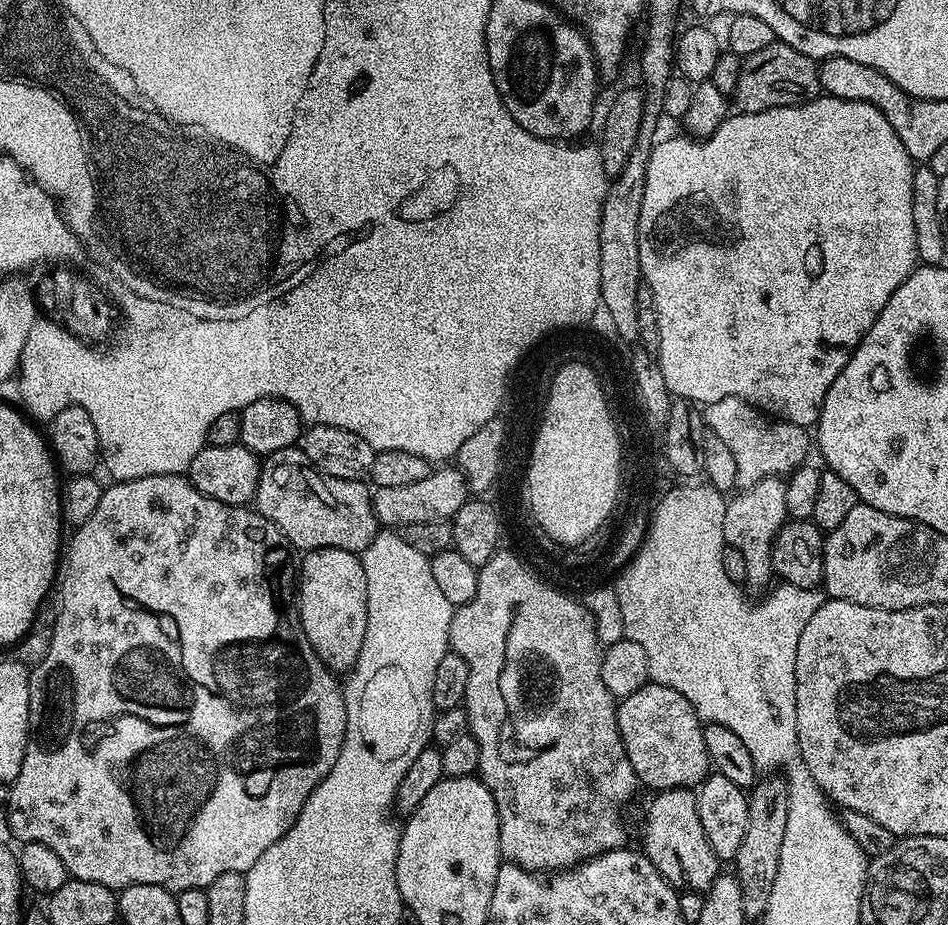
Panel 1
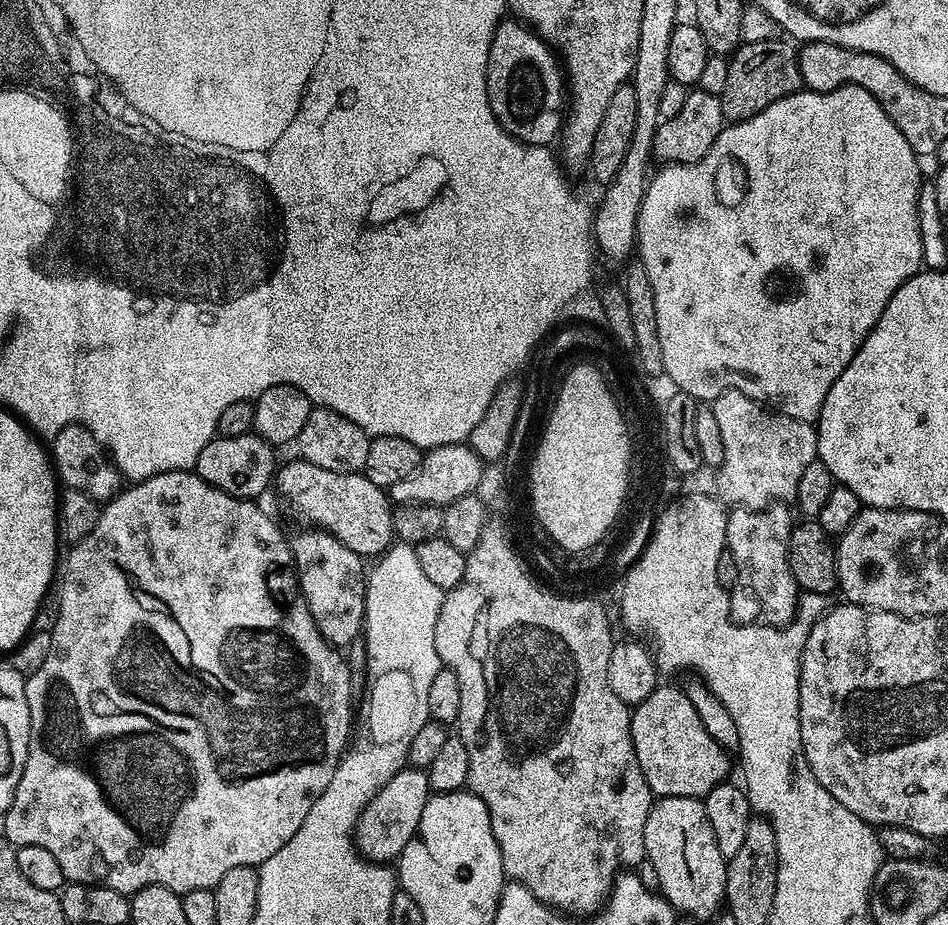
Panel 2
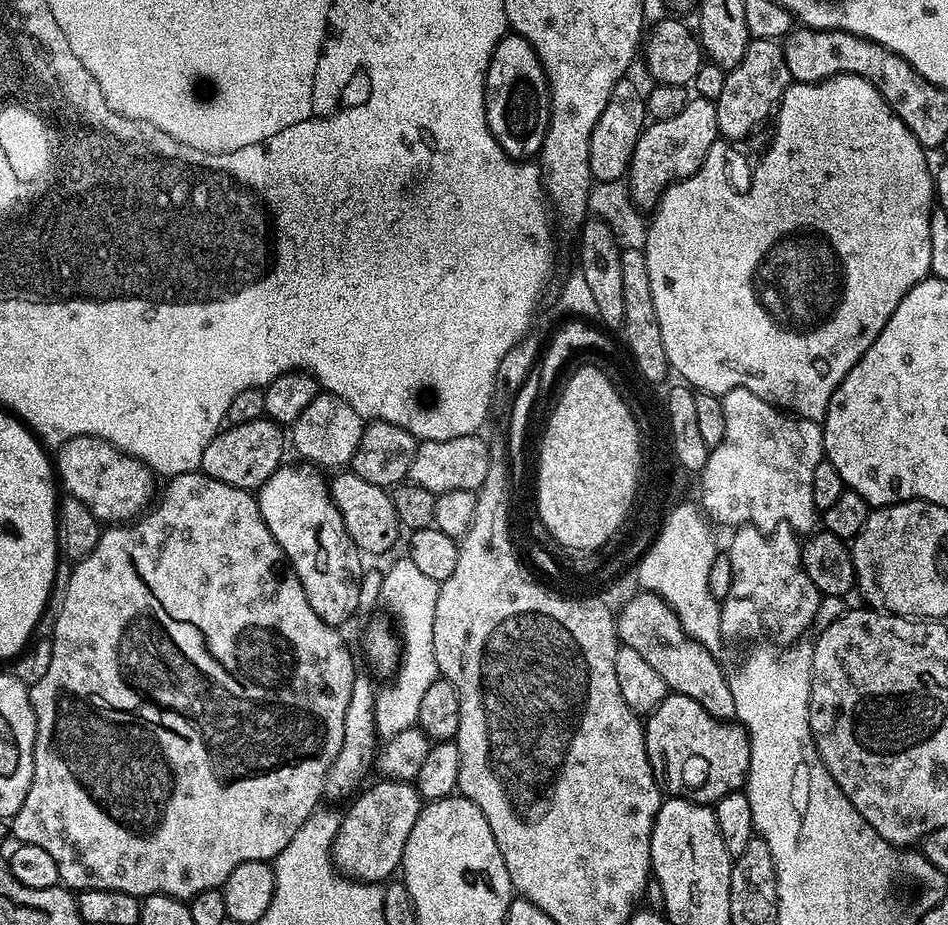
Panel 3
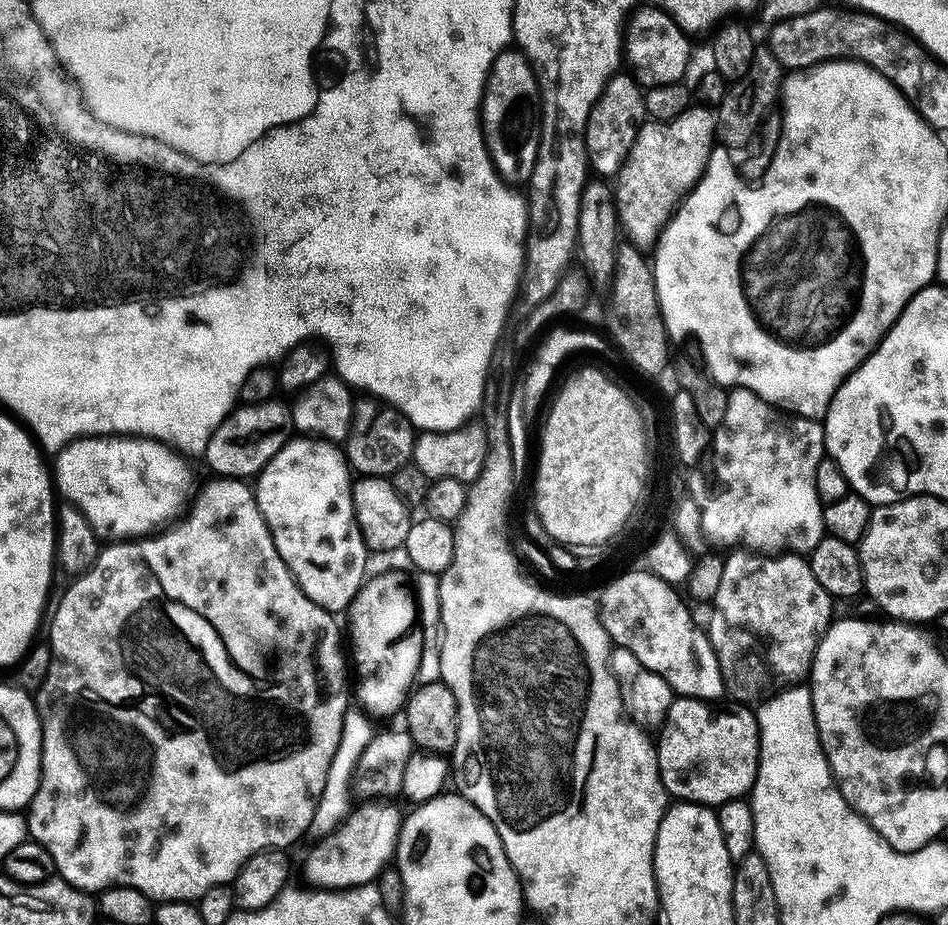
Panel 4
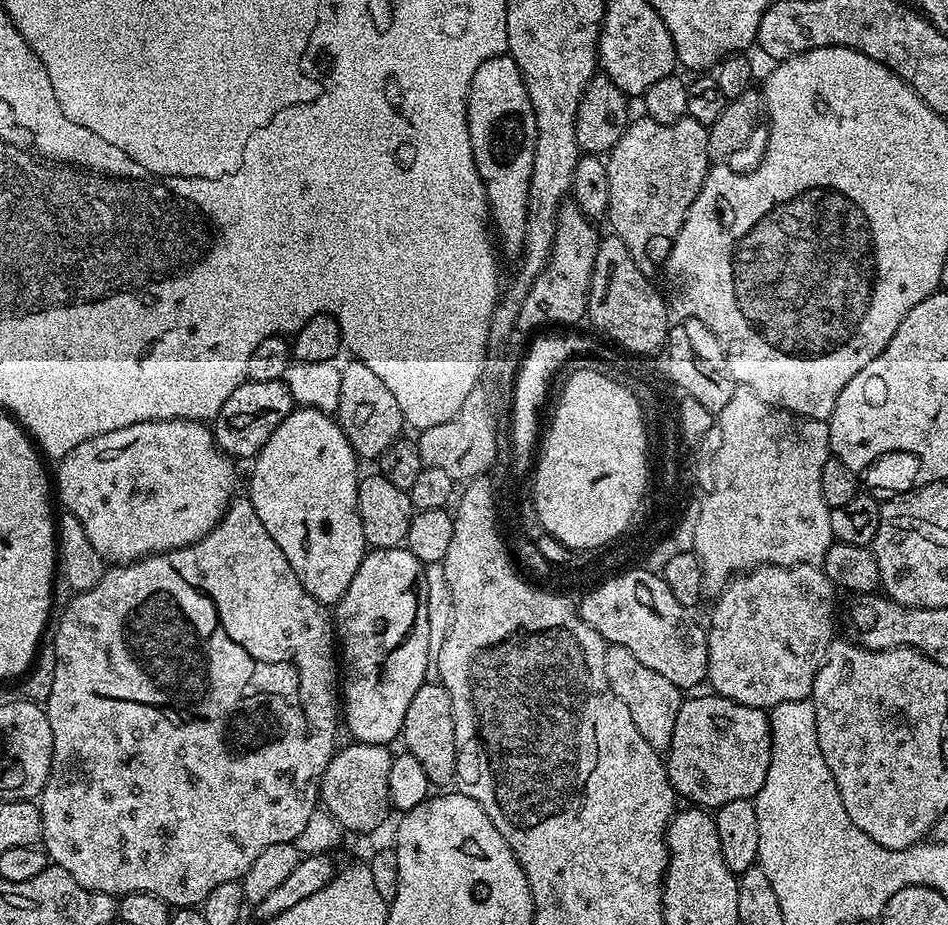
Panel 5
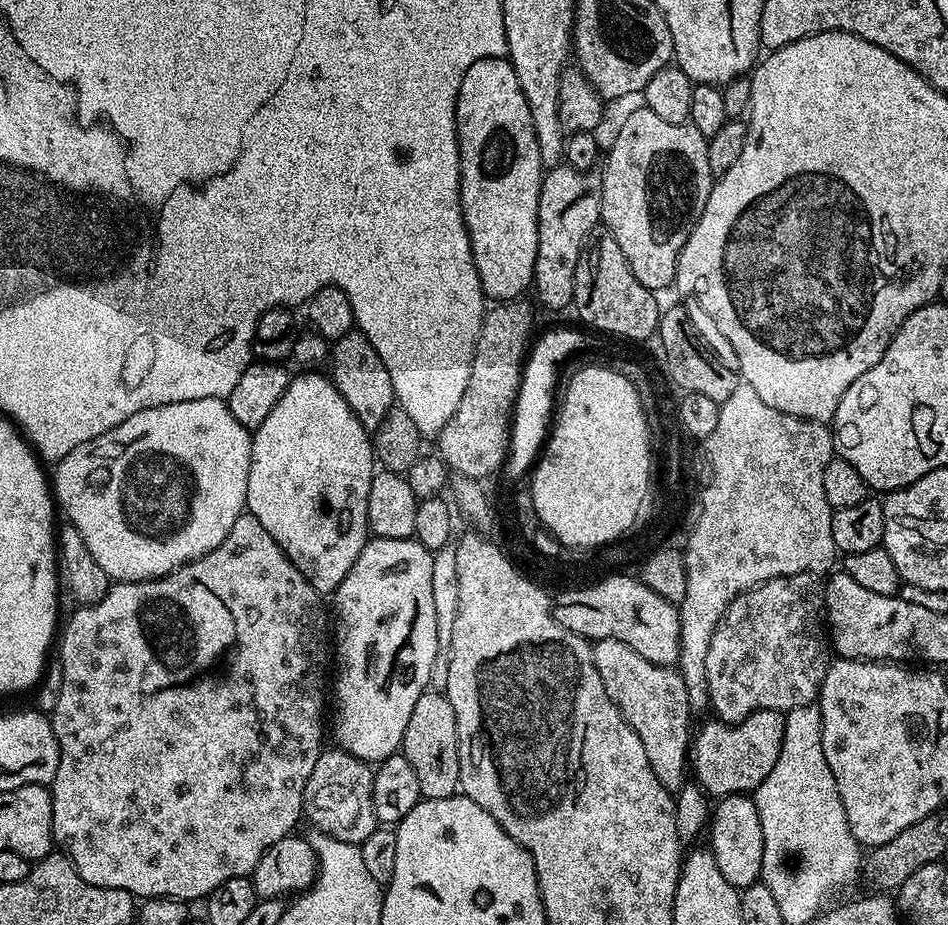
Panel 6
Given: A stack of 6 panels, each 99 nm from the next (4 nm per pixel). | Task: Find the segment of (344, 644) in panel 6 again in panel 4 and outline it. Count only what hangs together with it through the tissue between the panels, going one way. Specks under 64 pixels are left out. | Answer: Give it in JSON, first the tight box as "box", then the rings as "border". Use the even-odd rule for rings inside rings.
{"box":[346,572,424,717],"border":[[[380,572],[377,576],[369,575],[360,585],[360,593],[348,605],[347,616],[346,636],[347,639],[348,636],[352,639],[350,660],[351,663],[352,660],[356,663],[356,676],[360,679],[359,707],[373,717],[388,716],[391,712],[399,713],[403,709],[410,695],[410,689],[416,680],[416,671],[424,649],[424,630],[420,627],[418,619],[418,605],[413,585],[408,585],[407,578],[400,572]]]}

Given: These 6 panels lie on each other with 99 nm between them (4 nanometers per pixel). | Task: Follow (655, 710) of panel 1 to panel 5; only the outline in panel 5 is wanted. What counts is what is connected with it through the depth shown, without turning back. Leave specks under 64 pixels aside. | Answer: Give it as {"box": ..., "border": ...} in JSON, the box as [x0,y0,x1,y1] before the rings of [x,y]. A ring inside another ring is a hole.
{"box":[666,695,772,810],"border":[[[707,695],[685,699],[681,703],[674,722],[674,738],[666,753],[666,767],[668,781],[677,797],[684,799],[685,796],[693,805],[715,810],[726,802],[752,800],[762,790],[772,757],[772,725],[769,713],[763,708],[742,706],[724,696]]]}

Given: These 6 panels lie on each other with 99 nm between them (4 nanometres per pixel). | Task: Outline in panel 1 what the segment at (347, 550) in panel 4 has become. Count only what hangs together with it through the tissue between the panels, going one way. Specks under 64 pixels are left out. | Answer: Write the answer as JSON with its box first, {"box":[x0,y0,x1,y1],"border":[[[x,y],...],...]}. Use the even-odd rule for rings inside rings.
{"box":[298,548,368,674],"border":[[[318,548],[309,551],[305,556],[308,557],[304,561],[301,559],[298,564],[298,603],[302,630],[310,646],[314,646],[314,654],[318,654],[318,658],[328,667],[329,672],[347,674],[358,662],[358,654],[362,650],[362,638],[366,638],[368,617],[366,570],[362,566],[360,556],[346,550]]]}

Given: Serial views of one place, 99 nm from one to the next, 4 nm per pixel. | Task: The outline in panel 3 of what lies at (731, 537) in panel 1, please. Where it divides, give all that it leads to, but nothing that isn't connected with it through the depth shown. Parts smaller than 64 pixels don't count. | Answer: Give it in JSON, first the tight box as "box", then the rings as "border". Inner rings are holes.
{"box":[720,523,822,646],"border":[[[747,523],[737,527],[726,548],[726,554],[730,558],[730,566],[734,570],[732,588],[727,596],[723,597],[720,606],[720,635],[728,640],[752,640],[768,638],[772,636],[781,645],[787,646],[796,643],[805,635],[808,627],[813,627],[816,611],[822,599],[820,592],[810,582],[810,578],[804,573],[804,566],[800,562],[801,541],[797,533],[793,532],[787,524],[782,523],[777,528],[767,532],[763,528],[755,528]]]}

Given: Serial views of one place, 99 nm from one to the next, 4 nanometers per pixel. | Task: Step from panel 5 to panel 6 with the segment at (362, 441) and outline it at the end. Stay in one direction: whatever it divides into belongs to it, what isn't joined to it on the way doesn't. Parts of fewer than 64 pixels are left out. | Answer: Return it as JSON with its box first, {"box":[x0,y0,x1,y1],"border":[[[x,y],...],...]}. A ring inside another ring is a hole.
{"box":[330,330,394,430],"border":[[[353,330],[331,345],[331,364],[330,379],[342,394],[342,398],[346,398],[346,406],[350,406],[350,410],[358,418],[358,422],[362,422],[364,428],[369,430],[377,428],[385,414],[394,407],[390,374],[382,358],[378,358],[378,350],[370,346],[368,339],[359,330]]]}

